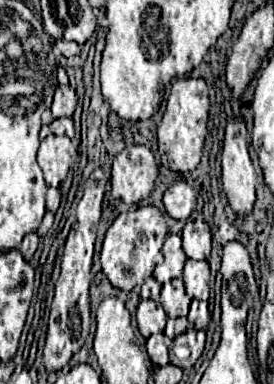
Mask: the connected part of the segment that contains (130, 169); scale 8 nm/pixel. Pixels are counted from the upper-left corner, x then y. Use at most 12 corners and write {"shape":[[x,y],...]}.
{"shape":[[126,146],[112,162],[110,192],[138,204],[156,188],[146,146]]}

